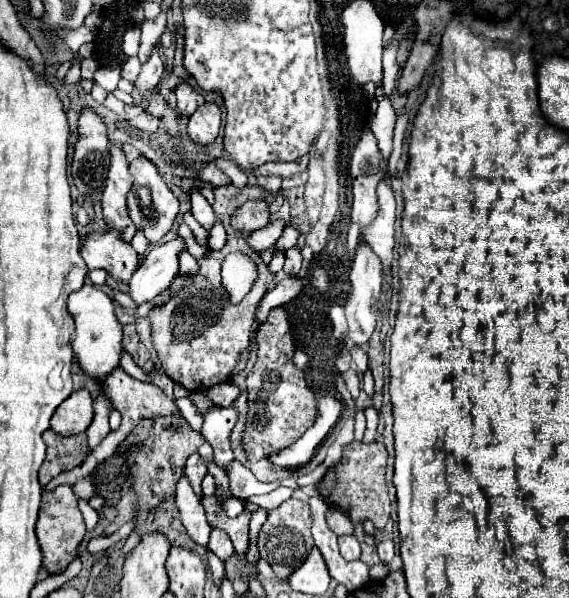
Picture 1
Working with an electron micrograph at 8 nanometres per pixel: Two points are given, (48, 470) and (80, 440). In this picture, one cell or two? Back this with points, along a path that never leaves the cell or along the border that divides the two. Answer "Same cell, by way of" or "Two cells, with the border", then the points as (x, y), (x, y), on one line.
Same cell, by way of (70, 459)

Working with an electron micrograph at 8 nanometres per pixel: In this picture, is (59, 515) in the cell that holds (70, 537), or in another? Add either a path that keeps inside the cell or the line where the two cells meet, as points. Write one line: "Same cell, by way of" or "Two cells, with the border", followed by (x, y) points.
Same cell, by way of (67, 526)

